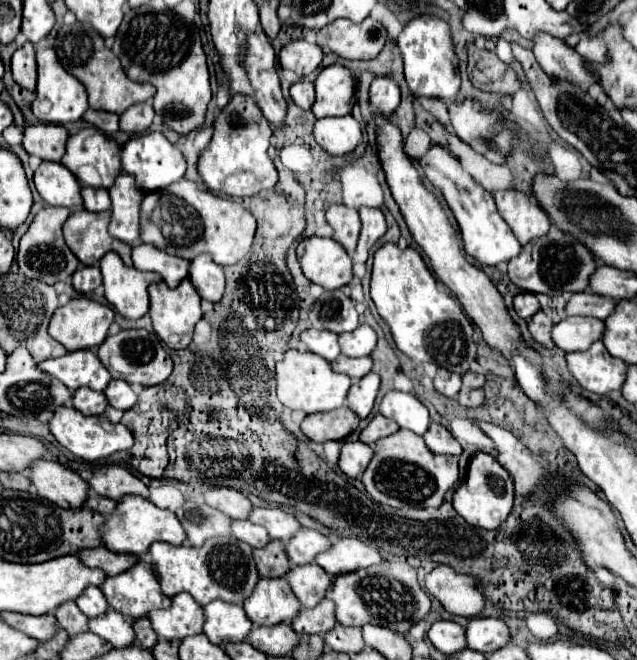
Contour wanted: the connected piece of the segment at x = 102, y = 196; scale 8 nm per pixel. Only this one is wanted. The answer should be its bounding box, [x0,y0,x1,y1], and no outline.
[82,187,110,211]

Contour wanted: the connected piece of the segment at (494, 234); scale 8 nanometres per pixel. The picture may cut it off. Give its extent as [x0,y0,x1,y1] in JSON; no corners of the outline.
[420,145,522,265]

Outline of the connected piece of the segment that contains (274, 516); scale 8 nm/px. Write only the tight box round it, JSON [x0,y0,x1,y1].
[250,507,302,541]

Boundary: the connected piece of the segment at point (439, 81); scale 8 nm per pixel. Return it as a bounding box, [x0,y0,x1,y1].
[396,15,460,101]

